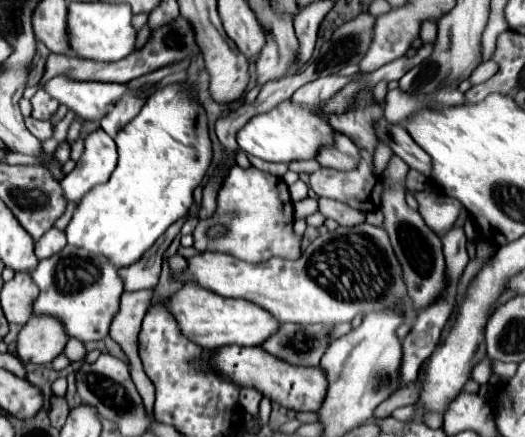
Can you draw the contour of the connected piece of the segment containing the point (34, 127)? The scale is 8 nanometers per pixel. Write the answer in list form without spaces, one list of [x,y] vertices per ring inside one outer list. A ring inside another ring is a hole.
[[[25,119],[27,123],[27,129],[39,139],[39,141],[47,141],[51,135],[53,135],[53,125],[49,121],[39,121],[39,119]]]

